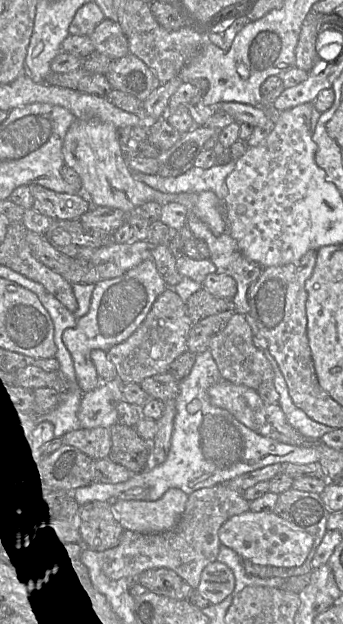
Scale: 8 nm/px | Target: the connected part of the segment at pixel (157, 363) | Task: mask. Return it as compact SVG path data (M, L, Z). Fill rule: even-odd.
M166 287L139 327L125 341L106 351L120 382L141 384L148 377L167 372L171 363L188 351L187 338L191 325L186 303L172 288Z

